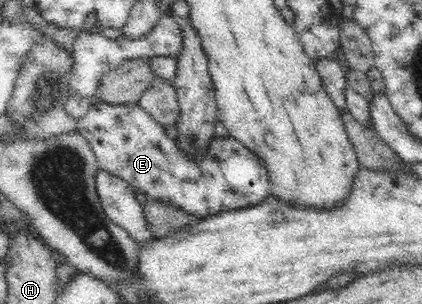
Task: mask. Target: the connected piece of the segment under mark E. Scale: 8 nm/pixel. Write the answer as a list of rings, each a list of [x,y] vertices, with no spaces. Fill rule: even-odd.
[[[97,101],[77,120],[77,131],[89,141],[99,168],[127,182],[135,192],[143,192],[203,219],[221,211],[243,209],[271,196],[271,180],[263,161],[234,137],[215,137],[206,159],[195,166],[181,156],[176,140],[171,140],[139,104],[112,105]]]

